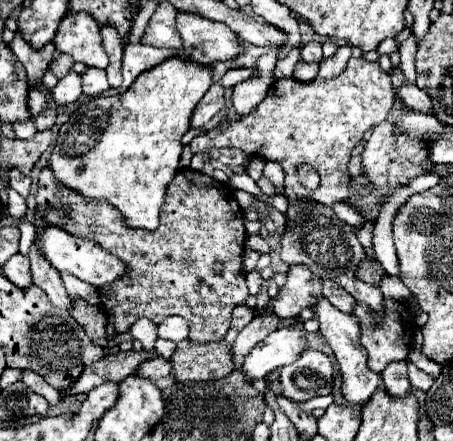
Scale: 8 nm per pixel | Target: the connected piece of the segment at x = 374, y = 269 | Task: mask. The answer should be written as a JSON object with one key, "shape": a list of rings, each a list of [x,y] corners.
{"shape":[[[362,260],[360,262],[360,270],[358,270],[358,278],[364,280],[364,282],[370,282],[370,284],[380,284],[380,278],[382,278],[384,270],[380,266],[380,262],[368,262],[368,260]]]}

